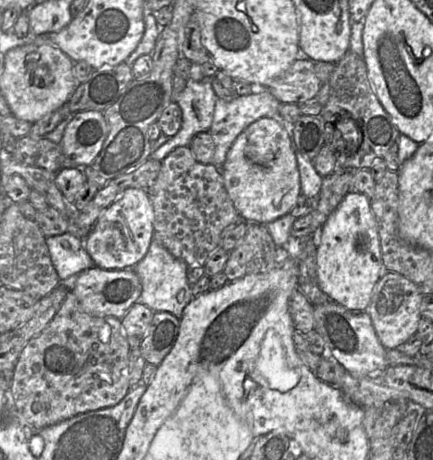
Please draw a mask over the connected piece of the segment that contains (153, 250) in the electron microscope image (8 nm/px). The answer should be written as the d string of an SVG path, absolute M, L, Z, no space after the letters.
M153 238L146 255L133 267L142 285L138 301L154 312L166 311L180 319L183 309L193 298L187 269L184 261L175 258Z

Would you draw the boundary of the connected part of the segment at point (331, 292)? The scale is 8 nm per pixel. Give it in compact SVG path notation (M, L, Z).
M348 193L318 232L317 279L329 299L350 311L365 311L373 290L386 273L382 261L378 225L371 200L361 193Z

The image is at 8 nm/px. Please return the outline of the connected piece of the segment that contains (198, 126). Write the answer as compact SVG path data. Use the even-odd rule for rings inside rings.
M186 80L185 89L174 94L173 101L182 111L182 124L176 135L169 138L157 150L151 152L149 158L161 161L178 147L189 147L193 137L200 132L209 132L215 103L218 99L210 80Z

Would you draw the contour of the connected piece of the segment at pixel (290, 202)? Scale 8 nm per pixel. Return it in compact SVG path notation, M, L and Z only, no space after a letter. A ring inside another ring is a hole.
M271 118L255 121L236 138L220 171L233 206L243 220L251 223L267 225L289 214L301 194L294 143L289 133Z

